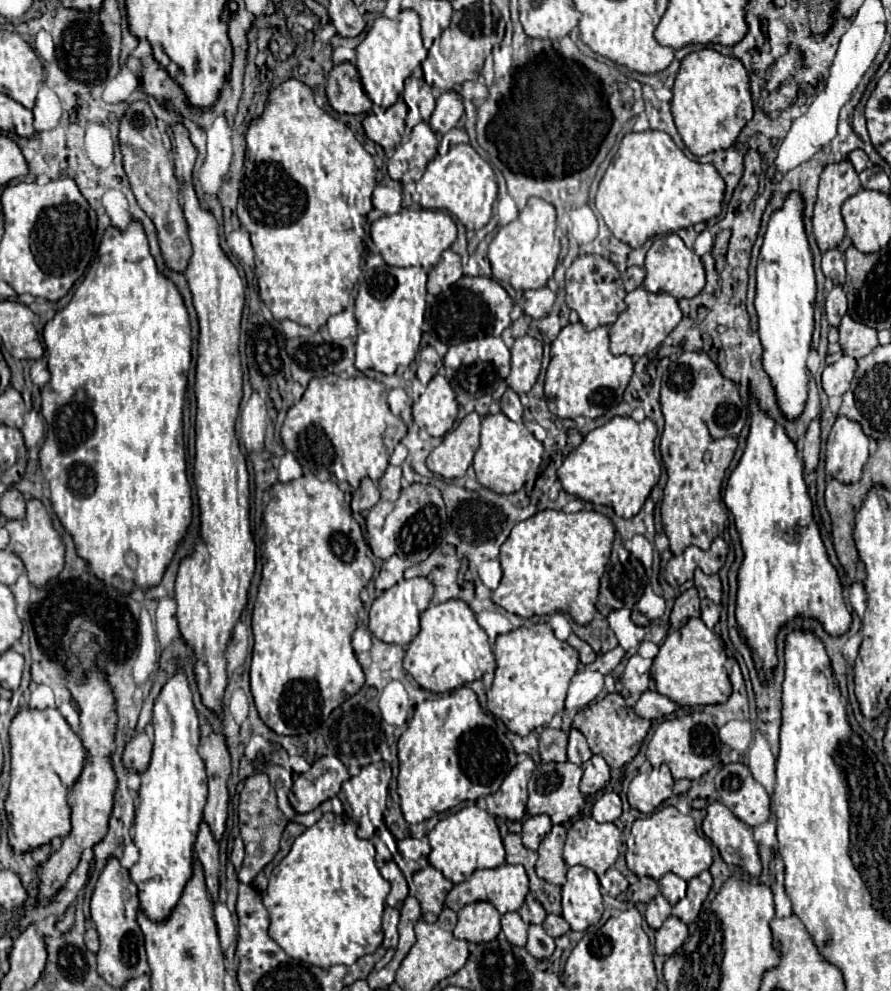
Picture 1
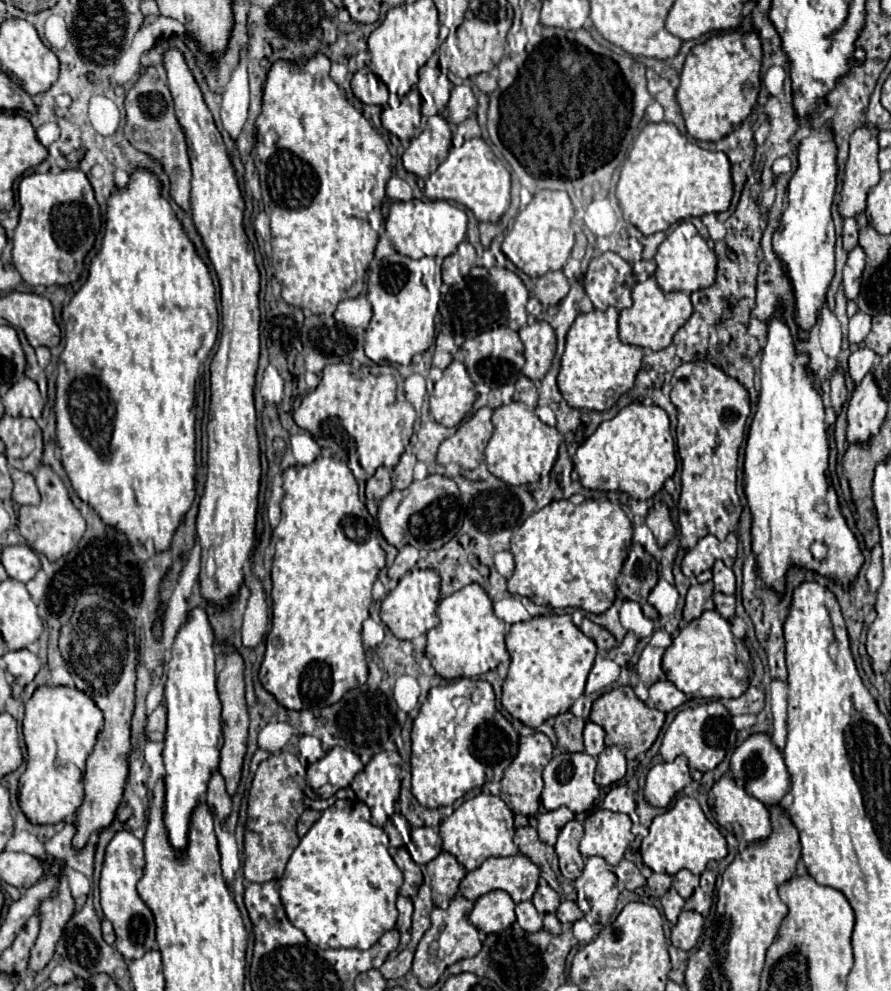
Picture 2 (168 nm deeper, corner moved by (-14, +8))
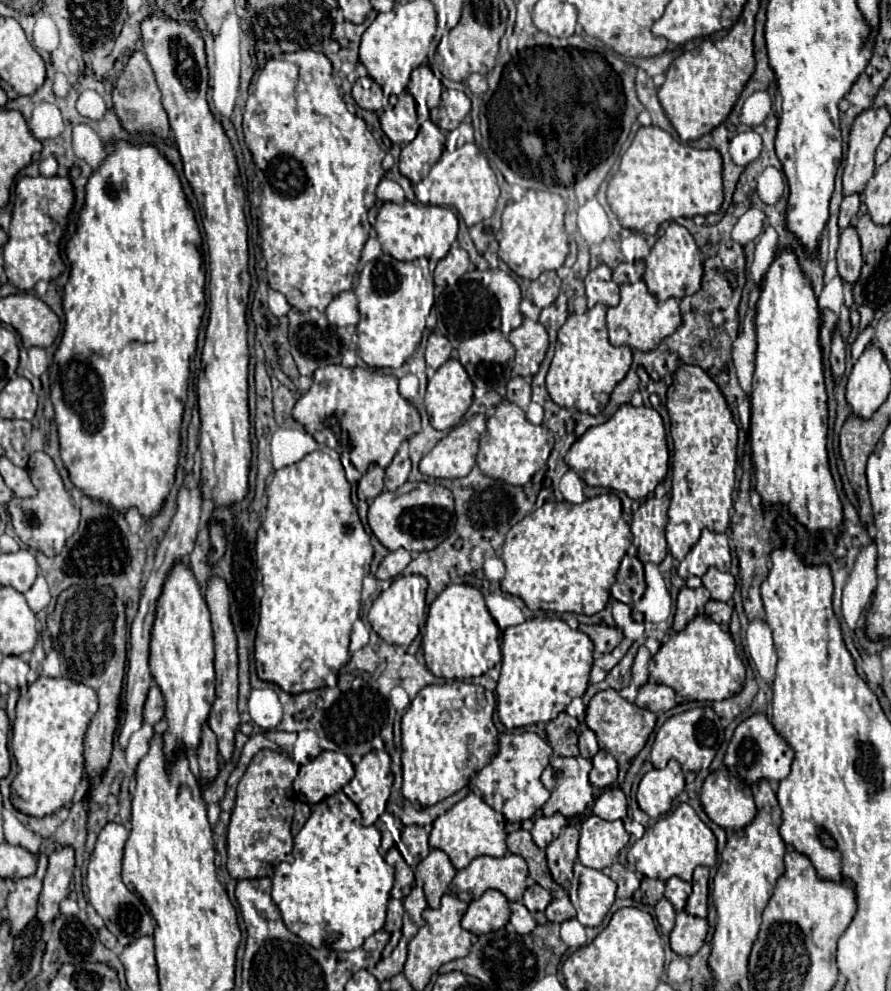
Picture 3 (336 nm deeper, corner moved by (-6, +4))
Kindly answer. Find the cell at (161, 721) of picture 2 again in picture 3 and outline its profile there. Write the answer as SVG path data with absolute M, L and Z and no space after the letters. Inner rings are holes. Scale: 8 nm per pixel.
M156 684L150 686L146 704L144 704L144 722L150 726L156 726L164 718L164 698Z

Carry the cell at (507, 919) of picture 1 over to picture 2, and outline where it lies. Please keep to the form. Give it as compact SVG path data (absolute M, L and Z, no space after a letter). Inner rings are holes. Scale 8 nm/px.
M520 902L516 904L516 916L518 916L518 924L526 930L526 932L538 932L542 930L542 918L536 912L532 902Z

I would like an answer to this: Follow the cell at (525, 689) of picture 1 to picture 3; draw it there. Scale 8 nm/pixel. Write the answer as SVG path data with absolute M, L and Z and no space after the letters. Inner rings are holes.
M530 618L524 624L506 628L500 650L502 672L496 688L498 716L508 730L556 718L572 698L584 696L588 688L594 644L584 632L572 630L560 618Z

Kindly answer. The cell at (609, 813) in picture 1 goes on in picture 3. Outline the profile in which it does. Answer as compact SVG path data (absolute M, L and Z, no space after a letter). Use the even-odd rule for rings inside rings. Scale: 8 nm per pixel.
M606 788L594 804L594 814L600 816L602 820L626 818L626 796L624 796L624 792L620 788Z

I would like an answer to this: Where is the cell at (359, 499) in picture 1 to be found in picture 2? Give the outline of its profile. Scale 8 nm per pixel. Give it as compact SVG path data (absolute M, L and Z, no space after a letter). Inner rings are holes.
M382 466L382 468L378 468L378 470L374 472L372 478L368 478L368 482L366 482L366 498L378 502L378 500L382 500L390 490L392 490L392 476L390 476L390 470Z

